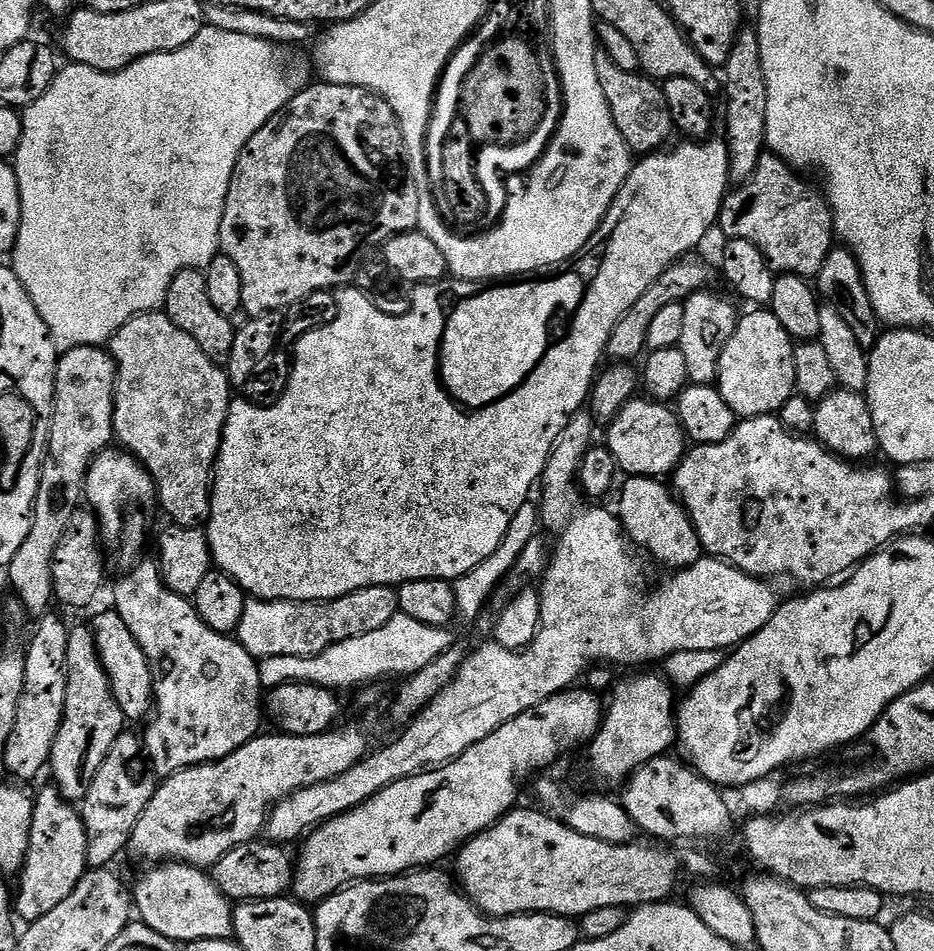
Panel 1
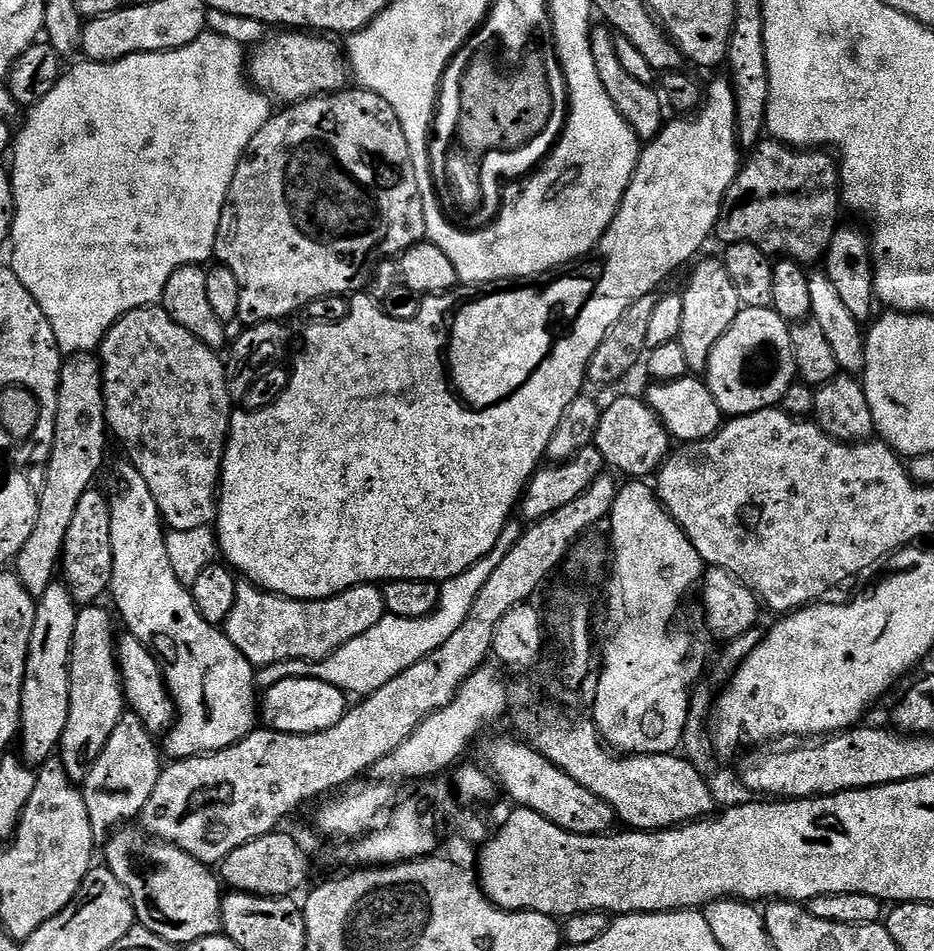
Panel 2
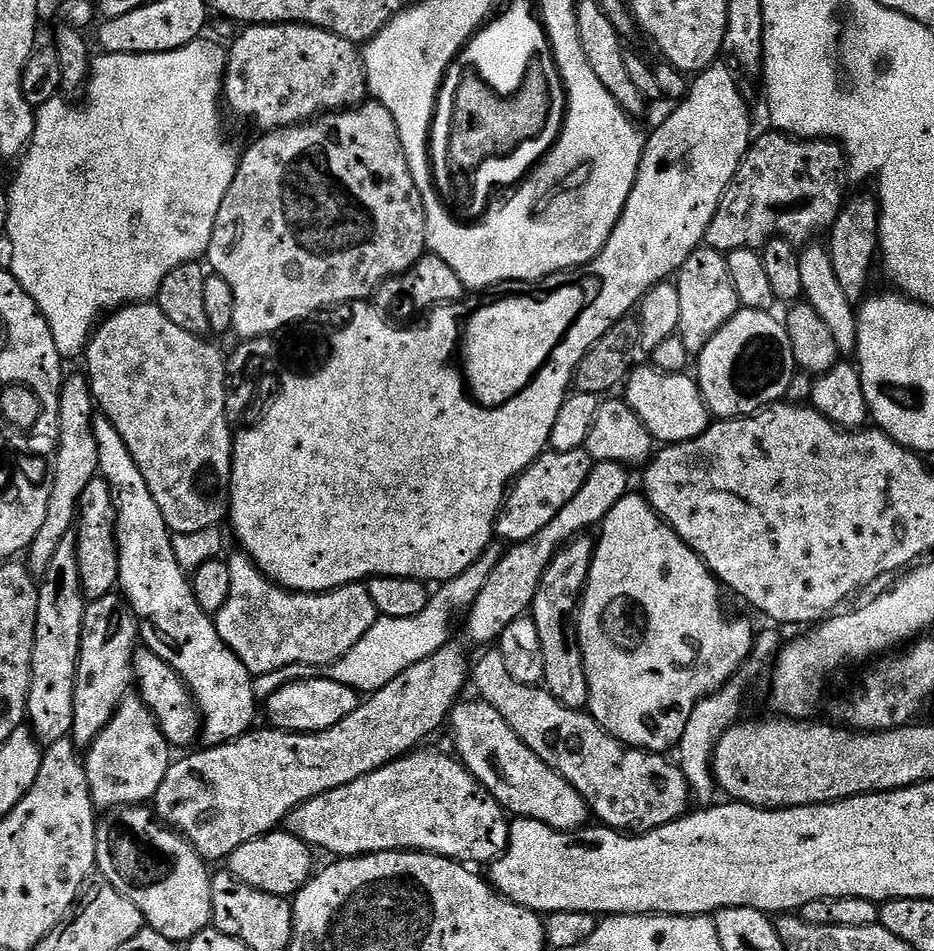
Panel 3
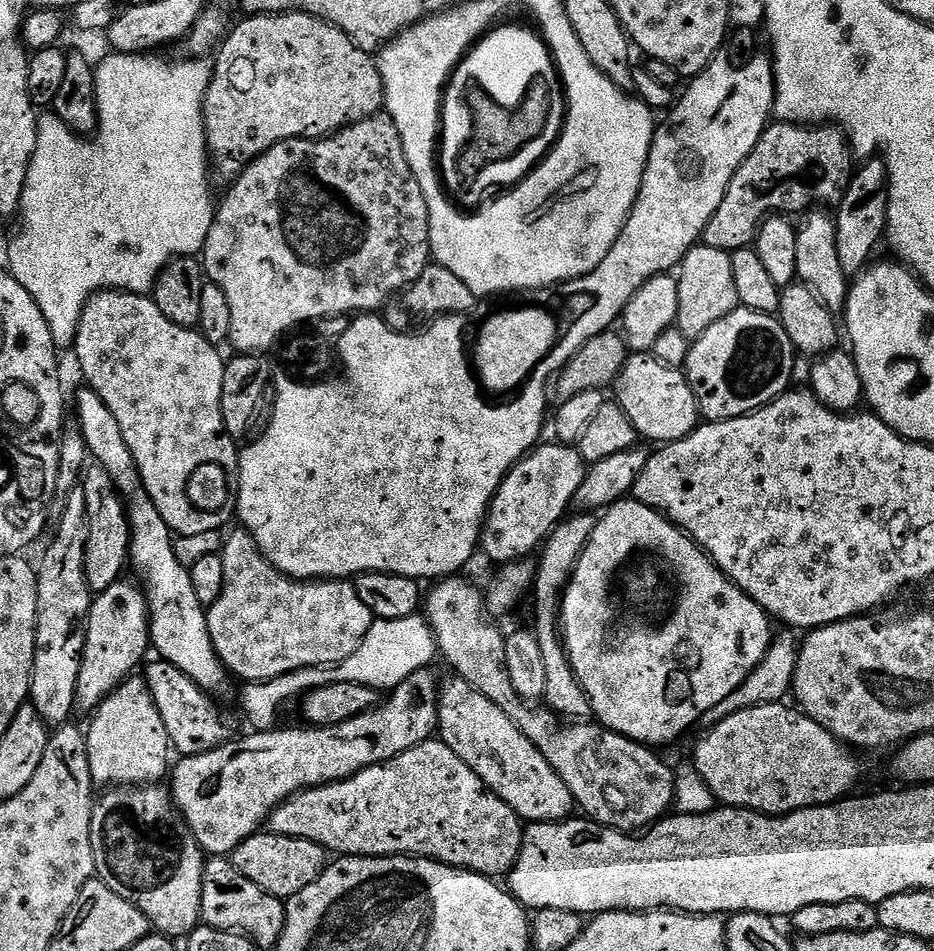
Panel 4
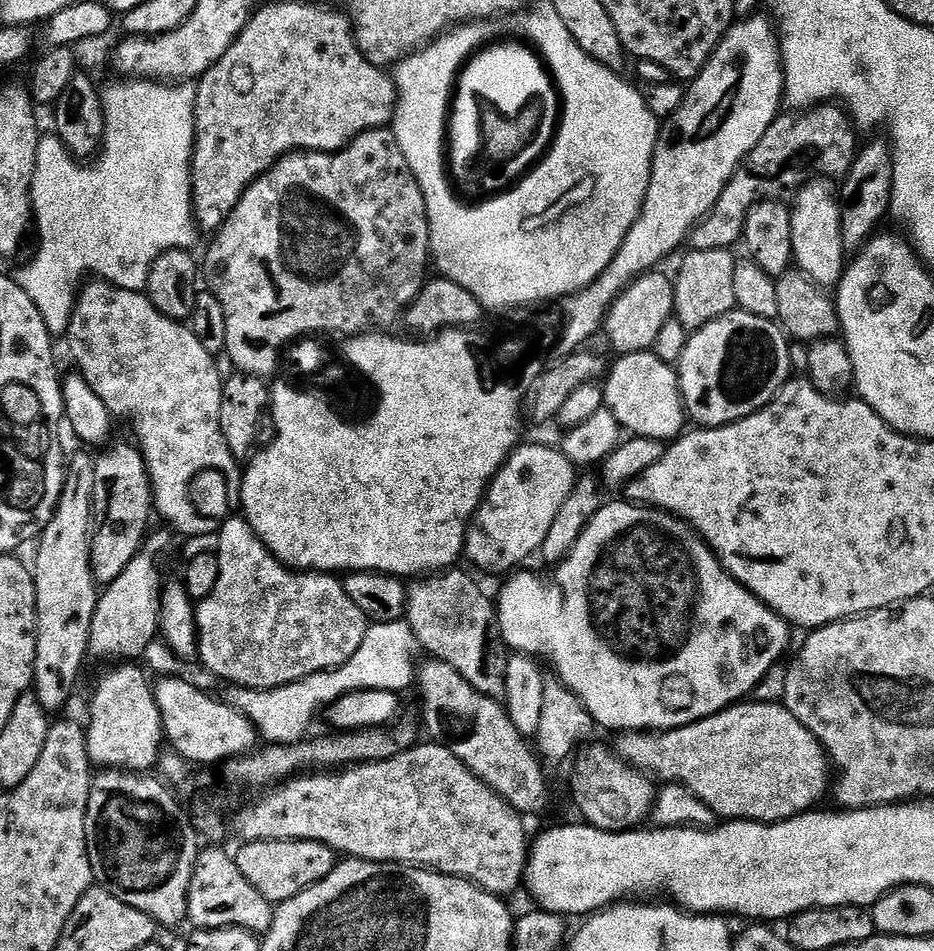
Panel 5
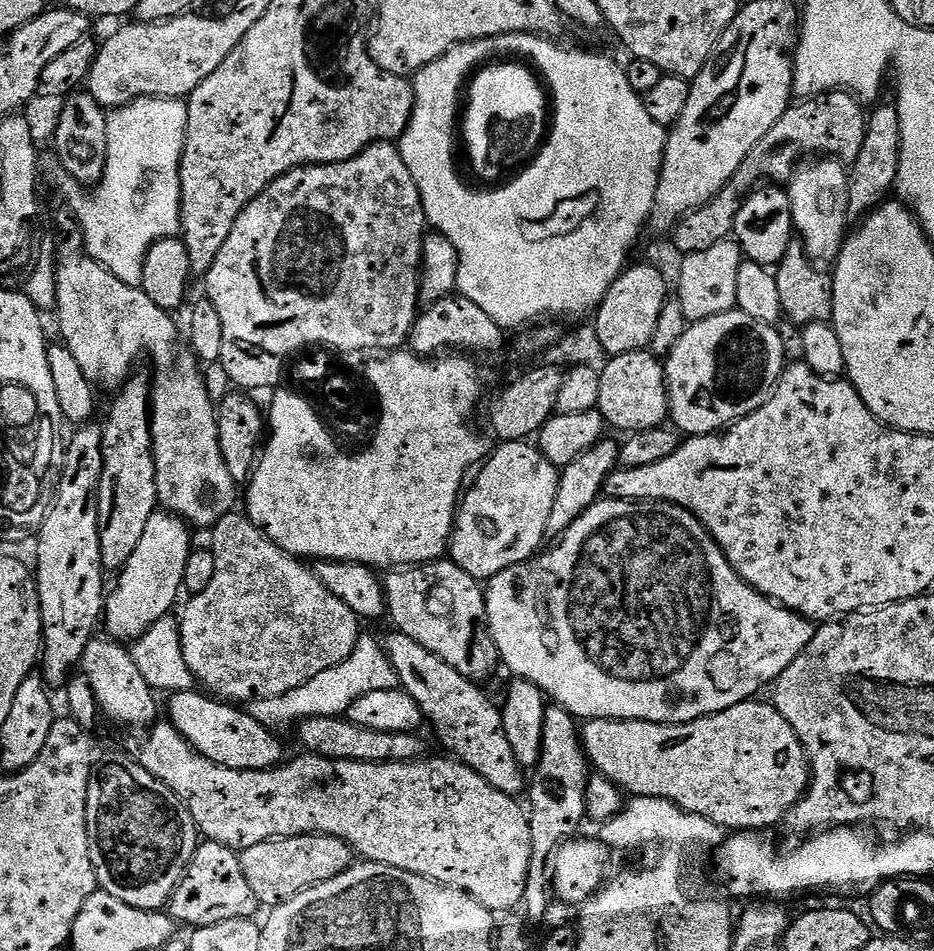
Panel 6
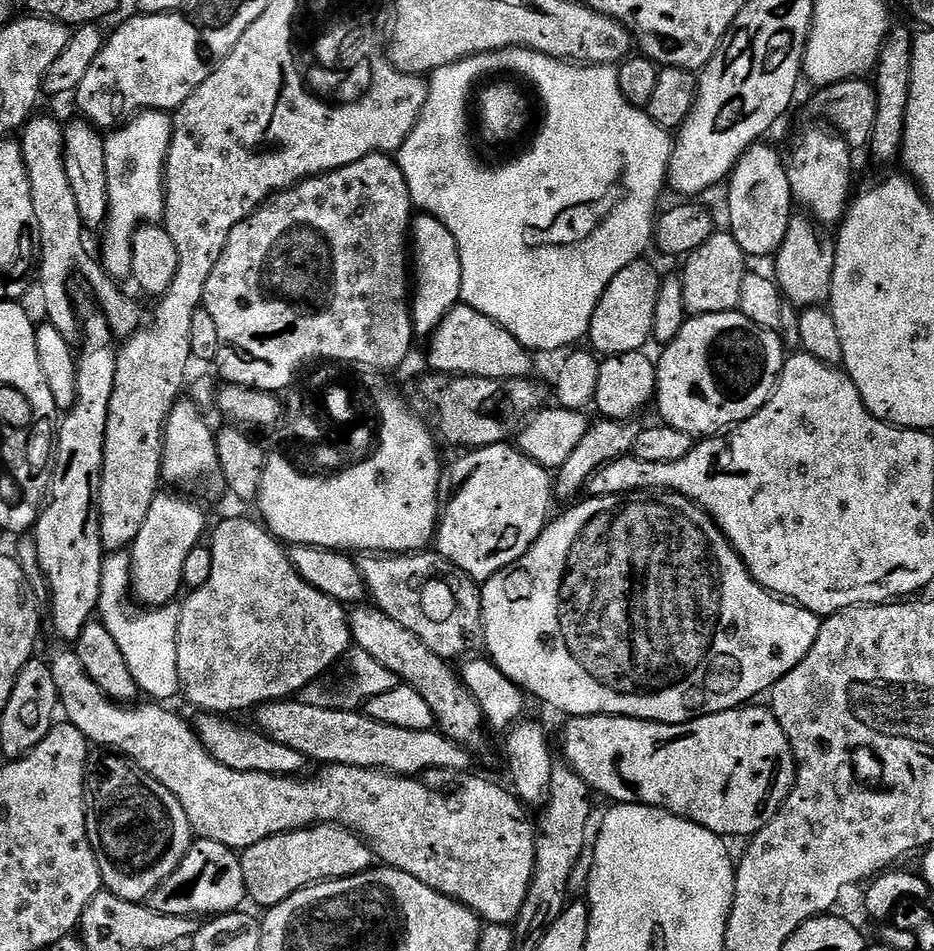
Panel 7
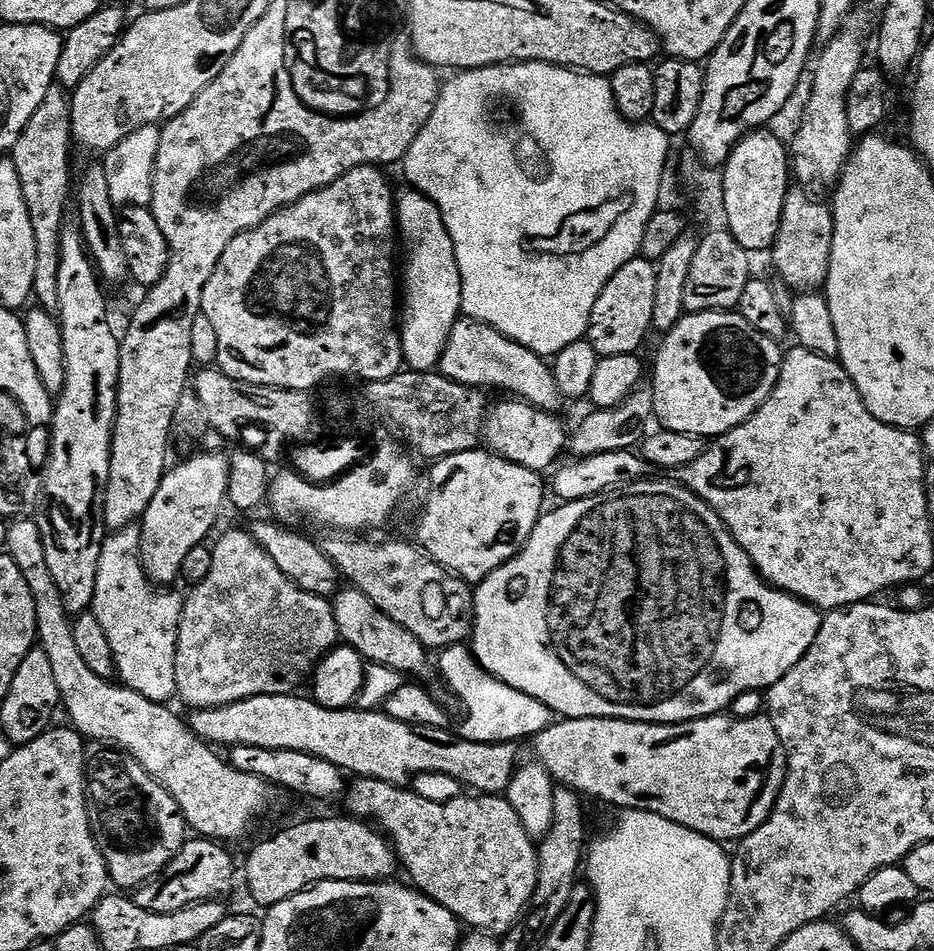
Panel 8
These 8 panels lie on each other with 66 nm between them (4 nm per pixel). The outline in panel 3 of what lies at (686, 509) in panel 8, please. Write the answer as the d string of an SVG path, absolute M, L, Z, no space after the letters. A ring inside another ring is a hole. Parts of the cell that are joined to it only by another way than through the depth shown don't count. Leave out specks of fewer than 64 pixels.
M629 494L622 497L618 506L614 506L614 510L610 510L610 514L604 519L599 532L600 536L598 535L596 550L592 554L592 565L584 587L584 595L580 597L580 606L576 610L576 639L580 641L584 673L586 682L590 686L587 711L615 740L629 749L668 754L671 753L671 748L673 751L679 745L682 730L686 730L686 722L690 722L690 714L694 714L694 706L698 706L702 698L718 691L744 665L744 661L752 652L754 631L752 632L751 626L746 621L728 618L728 612L724 609L725 593L722 591L720 581L706 567L702 557L652 509L652 505L644 499L643 495Z

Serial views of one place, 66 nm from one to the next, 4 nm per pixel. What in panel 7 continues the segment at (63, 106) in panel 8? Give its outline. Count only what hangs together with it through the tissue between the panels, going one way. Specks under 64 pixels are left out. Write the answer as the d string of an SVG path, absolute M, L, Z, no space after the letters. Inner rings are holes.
M33 115L22 129L22 135L18 143L22 150L22 156L26 162L26 174L30 178L30 198L34 198L34 218L36 219L36 231L38 233L38 272L40 268L40 296L44 299L44 308L48 311L47 323L53 324L62 334L62 338L76 342L82 336L82 320L78 315L78 308L72 305L72 296L68 293L68 283L72 275L80 271L88 279L92 292L96 295L95 303L104 313L117 337L127 338L141 327L140 308L127 296L120 292L121 285L113 277L104 271L99 259L92 260L90 253L84 249L84 235L86 229L82 218L78 214L78 202L74 198L74 189L70 187L70 178L66 178L66 166L64 165L64 124L56 121L52 116Z

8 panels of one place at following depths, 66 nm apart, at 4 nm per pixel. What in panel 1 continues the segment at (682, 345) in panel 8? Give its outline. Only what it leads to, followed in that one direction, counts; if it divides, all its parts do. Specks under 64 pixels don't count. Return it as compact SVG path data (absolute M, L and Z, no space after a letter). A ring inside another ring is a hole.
M752 310L749 316L739 317L730 342L726 342L726 350L722 350L718 387L722 398L734 410L737 418L750 416L771 416L779 413L780 408L796 392L796 371L794 370L794 341L788 331L778 322L778 318L770 310Z

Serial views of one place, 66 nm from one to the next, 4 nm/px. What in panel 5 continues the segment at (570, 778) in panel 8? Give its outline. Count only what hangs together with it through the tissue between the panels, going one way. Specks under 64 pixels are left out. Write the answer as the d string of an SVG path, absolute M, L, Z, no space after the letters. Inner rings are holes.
M741 702L733 704L731 708L726 708L724 711L714 714L710 718L699 720L693 724L687 724L681 728L672 728L669 732L654 732L651 730L625 732L617 735L615 739L614 751L626 763L637 768L639 772L655 778L657 781L670 784L683 784L699 800L706 802L706 806L710 806L712 813L724 820L757 820L760 824L777 824L780 820L789 820L795 816L801 816L804 812L813 811L819 805L816 803L827 792L828 795L830 792L830 761L827 752L825 752L823 746L818 742L818 738L814 738L814 734L810 734L810 730L806 730L806 726L802 726L802 722L798 722L798 718L794 718L794 714L790 714L788 708L785 708L783 703L780 702Z

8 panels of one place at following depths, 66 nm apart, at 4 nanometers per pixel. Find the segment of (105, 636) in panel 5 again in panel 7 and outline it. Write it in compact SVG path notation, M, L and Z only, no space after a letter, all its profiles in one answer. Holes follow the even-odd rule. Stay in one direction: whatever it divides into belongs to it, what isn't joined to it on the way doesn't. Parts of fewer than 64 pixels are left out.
M161 490L156 493L154 502L150 502L150 514L138 530L130 549L132 557L132 590L141 605L149 608L162 608L171 604L181 595L184 588L182 569L190 550L201 547L203 538L209 531L208 516L196 500L188 496L179 496L176 490Z

